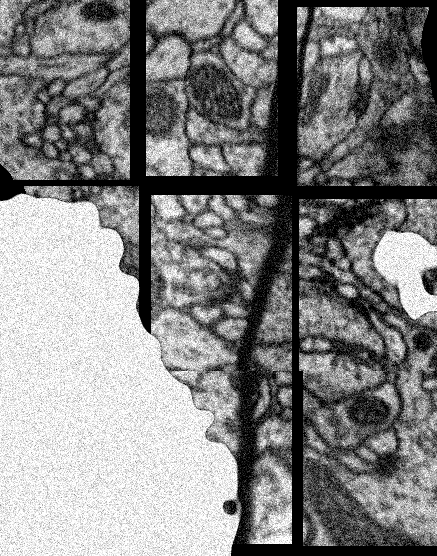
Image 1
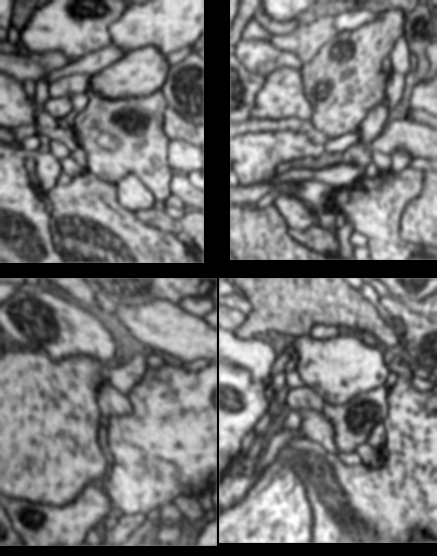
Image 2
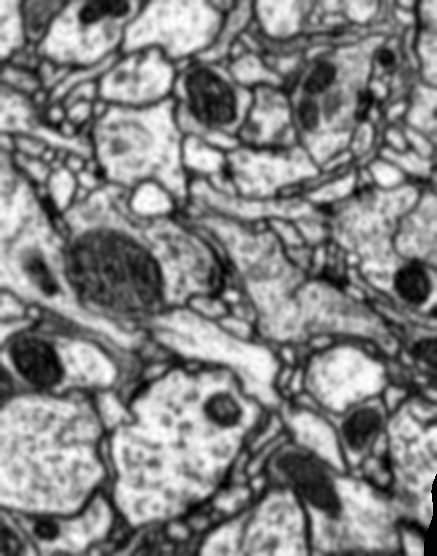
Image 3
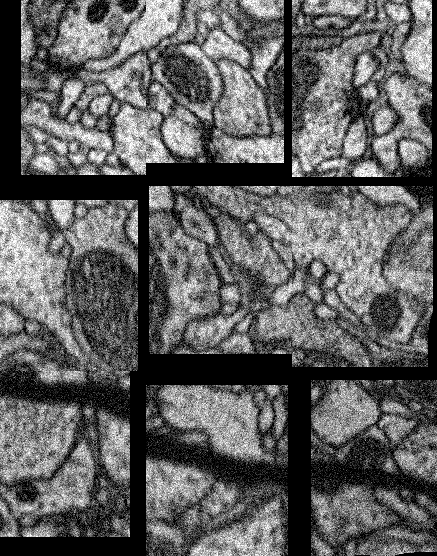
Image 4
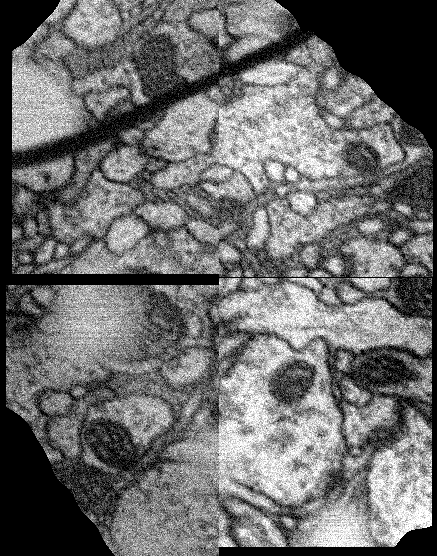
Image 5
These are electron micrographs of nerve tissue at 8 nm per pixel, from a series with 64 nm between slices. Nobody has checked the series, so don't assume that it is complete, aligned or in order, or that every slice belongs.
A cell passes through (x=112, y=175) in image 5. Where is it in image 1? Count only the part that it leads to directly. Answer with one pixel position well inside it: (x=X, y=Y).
(x=211, y=159)

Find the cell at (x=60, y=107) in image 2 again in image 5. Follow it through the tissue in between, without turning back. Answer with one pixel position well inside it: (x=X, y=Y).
(x=25, y=200)

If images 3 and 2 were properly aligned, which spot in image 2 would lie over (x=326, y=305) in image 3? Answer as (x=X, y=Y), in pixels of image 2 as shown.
(x=322, y=293)

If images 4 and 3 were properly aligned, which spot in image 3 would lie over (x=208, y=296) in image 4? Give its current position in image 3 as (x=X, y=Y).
(x=211, y=282)

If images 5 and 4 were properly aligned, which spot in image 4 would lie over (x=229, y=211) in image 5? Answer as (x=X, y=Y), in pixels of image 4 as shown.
(x=266, y=265)

